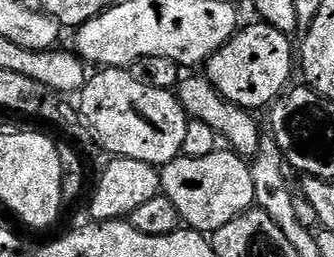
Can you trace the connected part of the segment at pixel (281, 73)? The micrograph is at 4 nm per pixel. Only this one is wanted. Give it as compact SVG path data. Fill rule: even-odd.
M266 23L240 28L234 37L205 62L205 77L229 104L241 109L263 109L291 77L291 40Z

